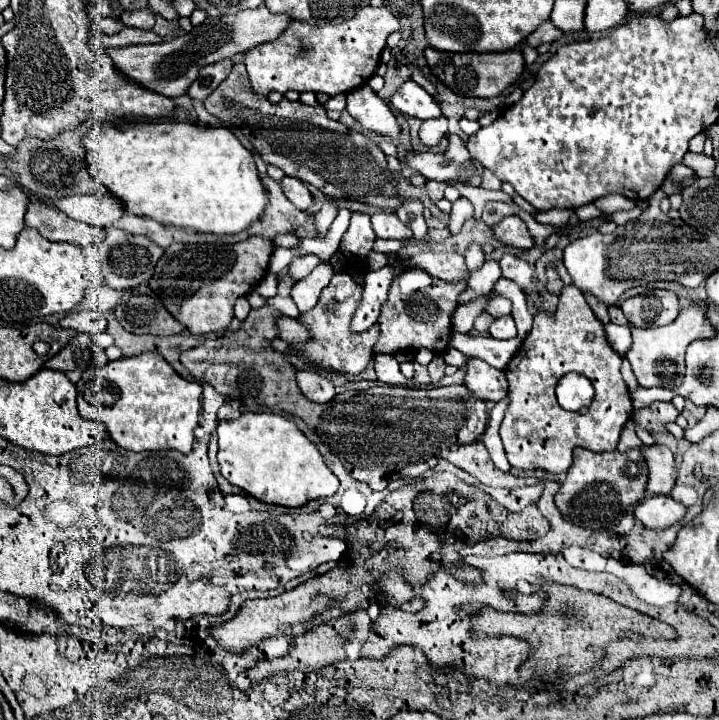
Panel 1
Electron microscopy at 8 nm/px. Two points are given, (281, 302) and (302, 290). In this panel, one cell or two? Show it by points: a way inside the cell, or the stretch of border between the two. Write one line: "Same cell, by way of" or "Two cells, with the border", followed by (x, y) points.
Two cells, with the border (288, 292), (289, 295), (292, 297), (292, 300), (296, 303), (296, 306), (298, 307), (298, 310), (300, 310), (301, 313)

